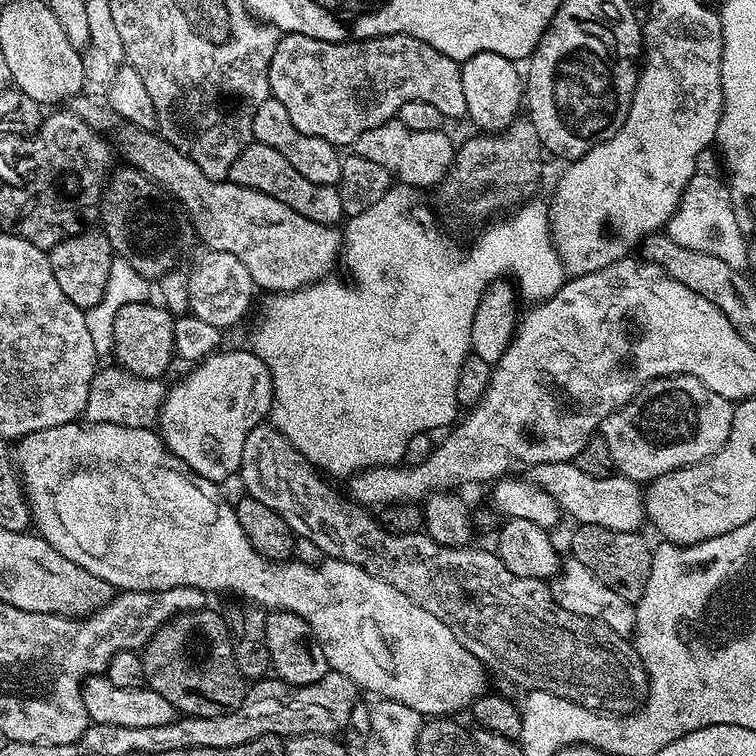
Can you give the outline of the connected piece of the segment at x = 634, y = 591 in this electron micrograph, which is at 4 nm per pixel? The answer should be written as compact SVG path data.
M581 524L575 530L577 532L572 536L571 559L582 562L582 566L586 566L594 578L606 582L614 594L622 594L622 598L633 602L640 600L650 578L653 545L647 544L640 532L606 530L606 526L593 524Z

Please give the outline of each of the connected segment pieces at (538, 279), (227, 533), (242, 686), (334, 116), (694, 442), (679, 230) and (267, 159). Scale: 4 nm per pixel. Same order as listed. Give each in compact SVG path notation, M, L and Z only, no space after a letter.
M397 183L389 188L386 194L382 194L382 198L378 198L378 202L370 206L370 210L362 210L362 214L347 217L342 228L342 264L348 267L348 272L352 275L352 284L347 284L344 280L325 278L306 288L300 288L297 292L285 292L269 299L272 301L264 308L265 320L261 322L256 337L250 343L251 350L269 367L272 375L272 427L277 428L317 470L329 477L351 478L357 472L363 472L365 468L399 465L403 461L400 459L409 455L408 447L415 436L431 433L431 428L440 428L443 424L452 426L457 423L458 374L462 370L462 362L466 362L466 358L472 352L472 323L478 310L478 302L493 280L507 278L514 282L523 299L525 296L528 300L536 300L532 302L543 302L552 297L566 279L564 264L560 261L560 255L552 241L550 208L545 201L543 204L540 198L533 198L519 205L515 211L503 218L493 219L487 225L489 228L469 248L459 248L432 221L432 212L426 205L420 204L420 196L421 193L417 189Z
M73 422L54 426L50 430L38 430L34 434L26 434L20 440L15 441L14 463L20 482L24 486L24 494L28 497L28 506L32 509L32 524L35 531L43 540L50 542L50 546L54 546L54 550L58 550L58 554L62 554L62 558L70 558L70 562L82 566L82 570L90 570L90 574L102 578L102 582L109 584L113 590L161 592L178 586L190 586L209 594L233 592L234 595L244 599L241 601L251 602L264 610L293 612L309 624L318 646L326 656L326 662L331 671L353 680L357 689L364 691L365 688L368 692L377 692L375 694L377 697L402 702L406 706L418 710L425 718L444 718L449 714L454 714L452 712L458 708L467 709L472 701L485 691L485 669L482 667L480 659L465 650L462 642L458 642L458 638L454 638L454 634L450 634L450 626L446 626L446 622L438 622L438 618L434 618L434 614L430 614L430 610L422 610L422 606L418 606L410 598L406 598L406 594L402 594L402 590L394 590L394 586L390 586L390 582L386 582L375 572L370 572L361 565L351 564L345 560L324 558L321 559L321 564L315 568L312 564L303 564L299 558L293 558L287 562L277 562L258 555L238 522L235 507L230 500L228 504L227 498L220 493L221 485L197 476L186 462L179 460L168 449L152 428L123 428L117 424Z
M212 611L184 612L168 620L142 649L145 685L183 715L220 716L236 709L246 691L246 681L233 660L228 625L219 611Z
M289 32L281 35L276 44L274 58L270 58L268 81L271 99L282 102L286 114L290 114L290 122L294 122L302 134L322 138L337 146L355 145L356 139L366 134L366 130L374 130L374 126L382 126L388 120L397 119L406 102L430 102L430 106L435 106L449 121L468 115L460 64L434 50L434 46L406 34L375 36L369 40L326 42L306 34Z
M667 376L661 380L651 380L644 389L631 400L623 404L614 414L610 414L598 429L606 446L610 446L612 467L619 475L637 482L651 482L689 464L697 464L710 458L728 440L732 417L733 401L714 394L702 381L693 376Z
M709 150L700 157L696 172L690 178L674 214L667 222L666 235L674 238L678 246L702 250L702 254L714 254L714 258L722 258L722 262L735 268L744 270L749 267L750 240L742 234L742 230L738 230L728 182L715 151Z
M255 142L247 144L242 154L234 158L234 166L230 166L228 171L228 179L238 186L246 186L262 194L270 194L270 198L278 198L278 202L286 202L290 210L298 210L298 214L302 214L302 218L310 218L310 222L336 226L345 219L337 185L319 184L310 182L310 178L302 178L302 174L298 174L298 170L294 170L294 166L290 166L290 162L282 158L282 154L278 154L278 150L273 150L265 144Z

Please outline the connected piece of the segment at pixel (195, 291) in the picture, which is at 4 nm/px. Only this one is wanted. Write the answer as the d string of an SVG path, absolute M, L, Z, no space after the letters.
M205 251L204 256L188 272L187 294L191 315L221 330L238 323L249 310L256 287L249 270L234 254Z

